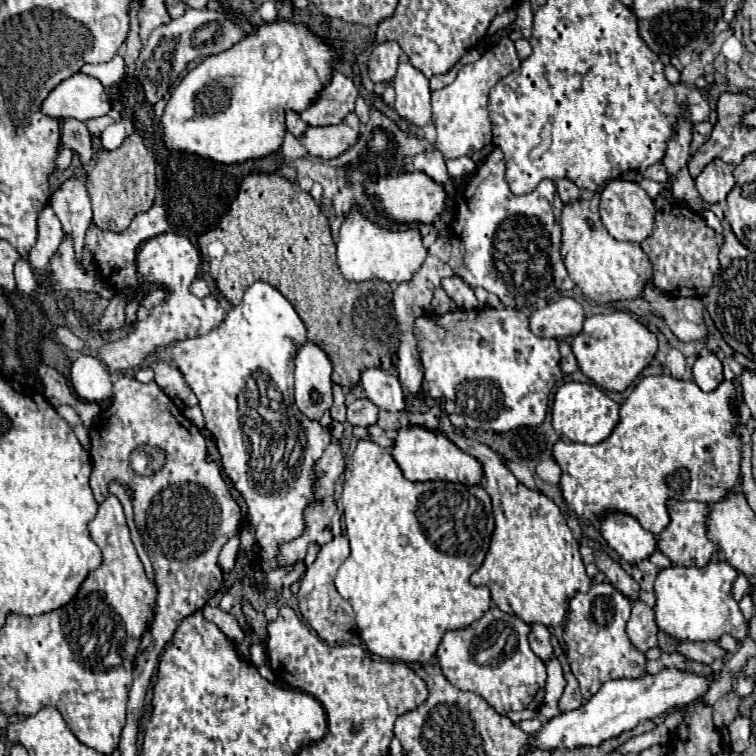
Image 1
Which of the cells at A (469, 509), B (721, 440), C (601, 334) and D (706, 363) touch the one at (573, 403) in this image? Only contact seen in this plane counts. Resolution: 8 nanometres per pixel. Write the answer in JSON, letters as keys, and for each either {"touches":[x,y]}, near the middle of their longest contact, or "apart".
{"A":"apart","B":{"touches":[601,440]},"C":{"touches":[599,386]},"D":"apart"}

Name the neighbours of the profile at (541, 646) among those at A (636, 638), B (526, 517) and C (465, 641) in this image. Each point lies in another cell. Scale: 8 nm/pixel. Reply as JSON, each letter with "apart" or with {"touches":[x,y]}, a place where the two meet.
{"A":"apart","B":{"touches":[541,624]},"C":{"touches":[532,649]}}

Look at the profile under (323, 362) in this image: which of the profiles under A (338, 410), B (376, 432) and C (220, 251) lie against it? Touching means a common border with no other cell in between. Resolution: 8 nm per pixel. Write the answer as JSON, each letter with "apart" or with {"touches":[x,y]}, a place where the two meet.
{"A":{"touches":[332,396]},"B":"apart","C":{"touches":[326,356]}}

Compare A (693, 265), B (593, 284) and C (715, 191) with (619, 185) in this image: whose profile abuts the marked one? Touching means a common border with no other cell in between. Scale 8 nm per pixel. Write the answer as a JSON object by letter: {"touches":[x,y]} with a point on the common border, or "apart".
{"A":{"touches":[653,228]},"B":{"touches":[609,232]},"C":"apart"}

